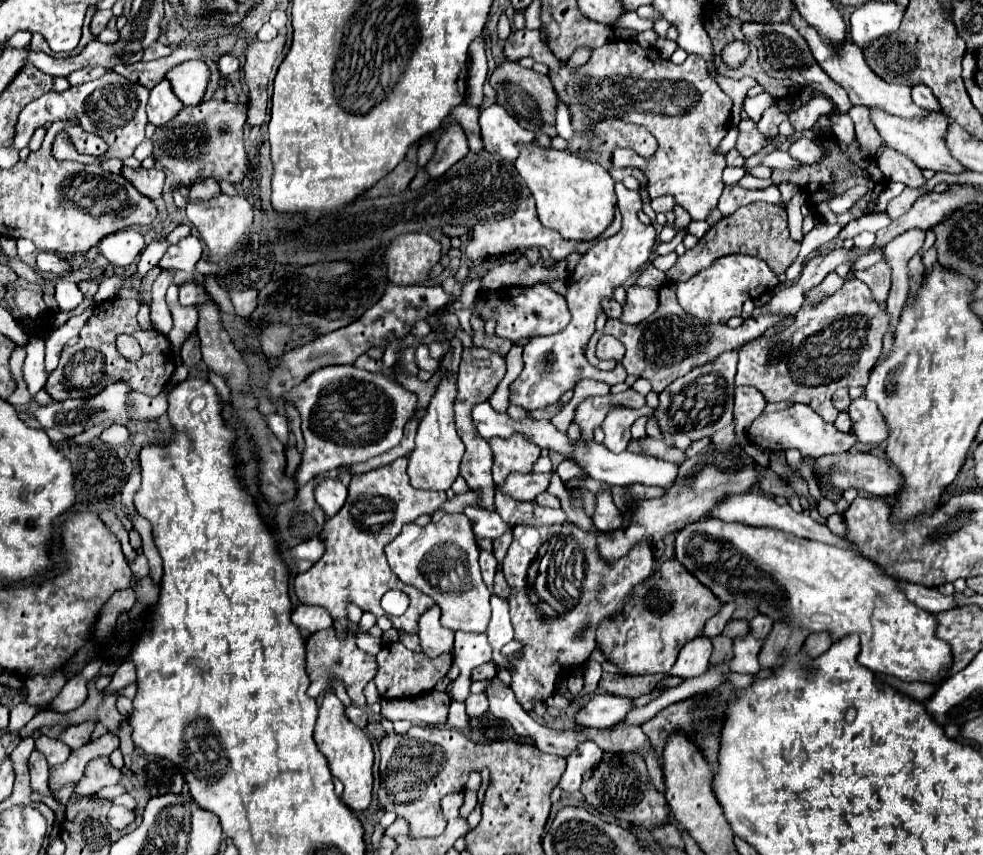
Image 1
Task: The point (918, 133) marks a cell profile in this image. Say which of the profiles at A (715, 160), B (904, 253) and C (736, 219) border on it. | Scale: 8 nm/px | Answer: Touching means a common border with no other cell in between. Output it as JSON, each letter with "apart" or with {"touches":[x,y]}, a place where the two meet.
{"A":"apart","B":"apart","C":"apart"}

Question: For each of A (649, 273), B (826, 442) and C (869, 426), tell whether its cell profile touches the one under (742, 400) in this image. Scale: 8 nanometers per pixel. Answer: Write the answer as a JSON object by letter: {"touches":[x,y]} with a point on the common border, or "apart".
{"A":"apart","B":{"touches":[750,425]},"C":"apart"}

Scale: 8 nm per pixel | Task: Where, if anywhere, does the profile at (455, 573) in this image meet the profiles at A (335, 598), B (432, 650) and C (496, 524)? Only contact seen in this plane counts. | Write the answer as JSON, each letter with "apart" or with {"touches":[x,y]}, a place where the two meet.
{"A":{"touches":[397,575]},"B":{"touches":[441,622]},"C":{"touches":[471,524]}}

